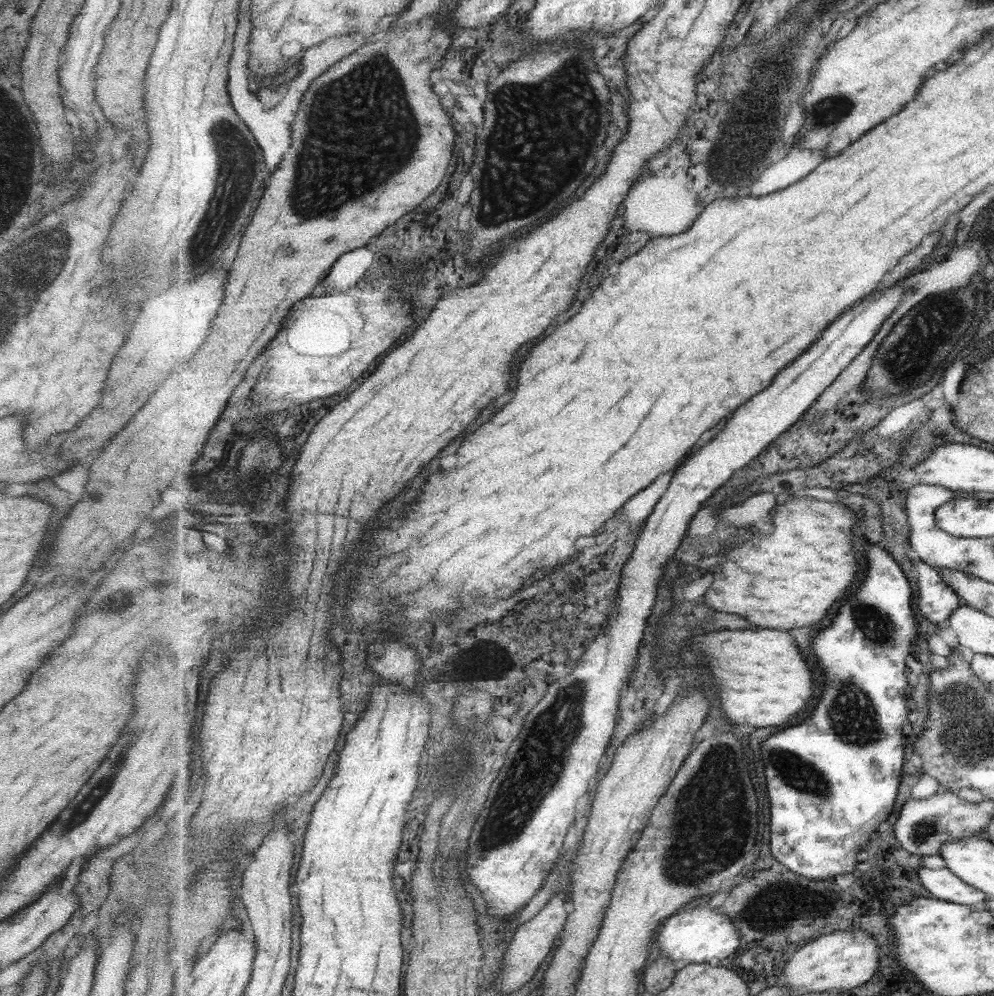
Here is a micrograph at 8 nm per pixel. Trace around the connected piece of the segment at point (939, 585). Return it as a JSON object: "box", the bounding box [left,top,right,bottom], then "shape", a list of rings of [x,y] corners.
{"box":[908,559,965,625],"shape":[[[921,559],[915,562],[915,568],[908,572],[908,577],[912,586],[917,584],[919,614],[935,625],[949,620],[956,608],[965,605],[938,569],[921,562]]]}

